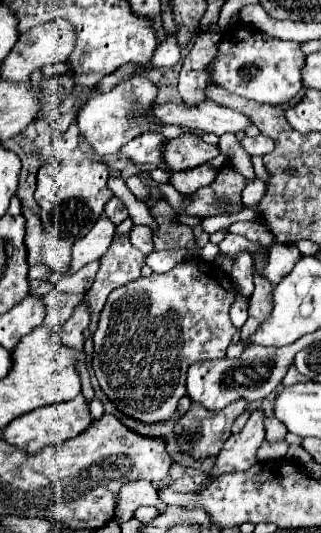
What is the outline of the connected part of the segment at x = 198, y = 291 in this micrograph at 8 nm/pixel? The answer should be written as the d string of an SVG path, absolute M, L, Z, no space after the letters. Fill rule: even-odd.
M197 258L179 262L165 274L153 272L151 276L143 276L115 288L101 310L99 324L93 334L93 372L103 392L121 412L141 422L169 420L175 414L179 398L185 396L185 374L191 362L225 358L225 350L237 332L229 318L233 302L235 286L229 274L215 264L207 264Z

